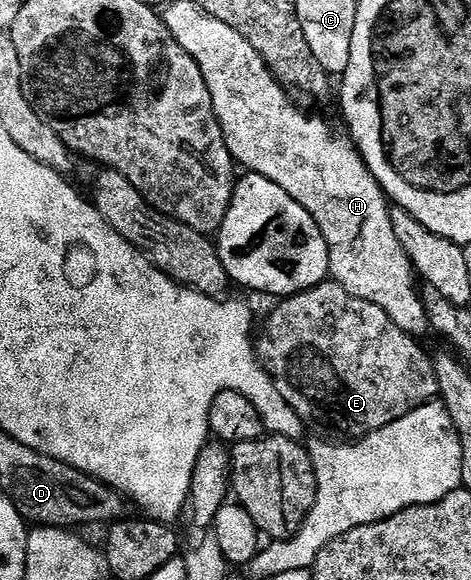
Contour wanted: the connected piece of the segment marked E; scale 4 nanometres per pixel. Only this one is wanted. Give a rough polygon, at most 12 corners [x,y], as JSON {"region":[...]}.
{"region":[[332,279],[255,353],[306,426],[360,439],[438,396],[430,354]]}

